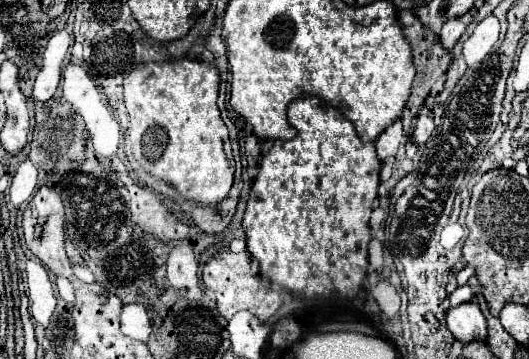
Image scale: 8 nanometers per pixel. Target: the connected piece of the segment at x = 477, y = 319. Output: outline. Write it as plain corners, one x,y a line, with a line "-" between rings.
475,301
451,307
447,311
447,325
453,337
459,339
461,343
487,339
487,321

